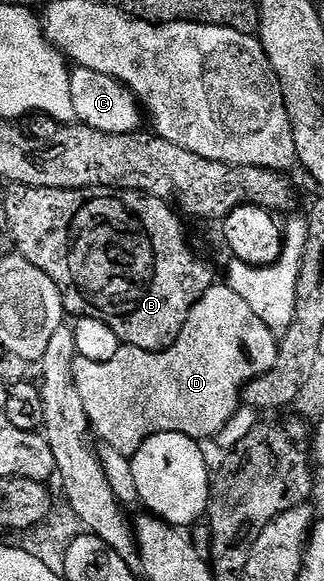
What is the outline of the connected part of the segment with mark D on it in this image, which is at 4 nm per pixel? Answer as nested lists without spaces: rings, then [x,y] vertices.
[[[214,285],[189,310],[181,335],[172,349],[144,351],[123,345],[107,363],[78,357],[73,361],[73,380],[96,438],[98,435],[106,448],[132,457],[151,436],[159,433],[183,433],[198,441],[206,441],[219,434],[232,421],[237,406],[242,406],[246,385],[272,371],[278,354],[278,336],[263,325],[259,317],[255,317],[251,305],[247,305],[247,301],[243,301],[233,287]]]

